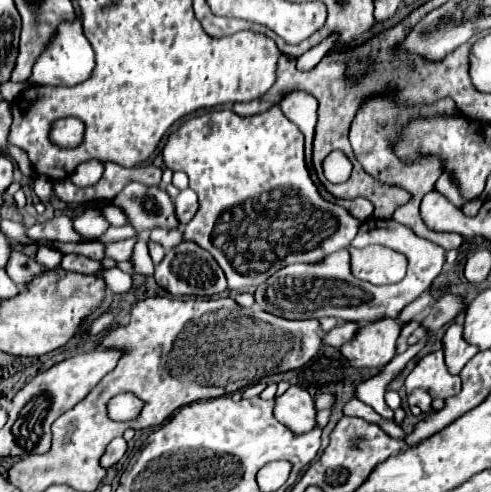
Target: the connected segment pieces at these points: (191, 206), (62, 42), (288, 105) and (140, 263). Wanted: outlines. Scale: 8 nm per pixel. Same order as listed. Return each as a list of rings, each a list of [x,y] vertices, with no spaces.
[[[189,188],[179,192],[177,198],[175,198],[175,212],[177,212],[179,222],[187,224],[197,212],[197,196],[195,196],[195,192],[191,192]]]
[[[76,16],[74,20],[65,20],[57,26],[59,30],[55,32],[55,36],[49,42],[49,48],[45,48],[35,66],[33,66],[33,74],[29,78],[31,84],[51,84],[51,86],[75,86],[83,80],[87,80],[93,72],[95,66],[95,54],[91,44],[87,42],[87,38],[83,36],[82,20],[80,16]]]
[[[293,90],[293,92],[283,94],[279,108],[303,132],[305,148],[311,148],[313,130],[315,130],[315,122],[317,122],[317,100],[307,92]]]
[[[137,240],[137,244],[135,244],[135,248],[133,248],[133,254],[131,254],[129,262],[133,264],[133,274],[153,276],[153,262],[151,262],[151,258],[149,258],[145,240]]]

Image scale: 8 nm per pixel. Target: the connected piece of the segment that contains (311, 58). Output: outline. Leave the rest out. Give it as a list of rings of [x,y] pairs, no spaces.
[[[323,40],[323,42],[315,44],[315,46],[309,48],[303,56],[297,58],[297,68],[301,68],[301,70],[311,70],[311,68],[315,68],[315,64],[321,60],[321,56],[327,54],[331,48],[333,48],[333,44],[331,44],[329,40]]]

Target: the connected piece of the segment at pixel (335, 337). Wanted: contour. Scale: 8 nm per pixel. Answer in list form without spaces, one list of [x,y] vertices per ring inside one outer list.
[[[339,320],[337,326],[335,326],[331,332],[327,332],[327,334],[323,336],[323,344],[329,344],[329,346],[343,346],[343,344],[351,342],[357,332],[359,332],[359,324],[351,324],[351,322]]]

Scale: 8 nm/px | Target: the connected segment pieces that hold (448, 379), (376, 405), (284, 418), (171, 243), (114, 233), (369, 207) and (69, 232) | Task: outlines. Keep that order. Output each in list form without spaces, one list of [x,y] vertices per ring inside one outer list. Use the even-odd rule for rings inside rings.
[[[443,350],[431,352],[423,356],[413,372],[405,379],[405,388],[409,395],[415,388],[423,388],[431,394],[431,398],[451,398],[461,390],[461,378],[449,374]]]
[[[425,332],[425,336],[419,338],[417,344],[409,346],[403,354],[399,354],[397,358],[393,358],[377,376],[373,376],[373,378],[369,378],[367,382],[359,384],[359,386],[357,386],[357,398],[363,400],[365,404],[369,404],[369,406],[371,406],[377,414],[381,414],[383,418],[393,420],[393,410],[391,410],[391,408],[385,404],[385,400],[383,400],[385,386],[387,386],[387,384],[405,368],[405,364],[425,346],[427,338],[429,338],[429,334]]]
[[[291,386],[283,396],[275,398],[275,418],[295,434],[315,428],[315,404],[311,394],[301,386]]]
[[[155,228],[151,231],[150,239],[161,244],[165,250],[170,250],[181,243],[183,235],[179,228],[173,230]]]
[[[130,224],[122,227],[110,226],[109,229],[100,237],[100,239],[98,239],[98,241],[106,244],[135,236],[135,229]]]
[[[362,197],[355,198],[350,208],[351,214],[360,222],[364,222],[367,218],[371,218],[373,216],[373,210],[373,205]]]
[[[65,214],[55,216],[49,222],[35,224],[27,228],[29,238],[45,238],[45,240],[59,240],[59,242],[93,242],[91,238],[83,238],[81,234],[75,232],[73,220]]]

